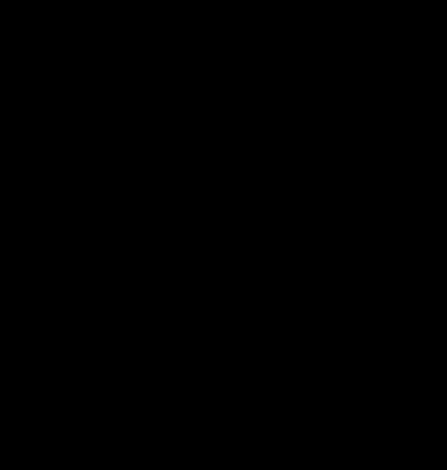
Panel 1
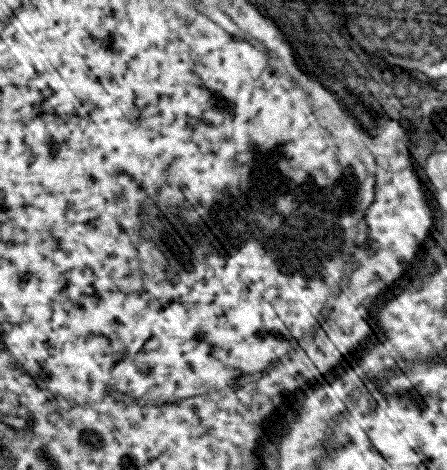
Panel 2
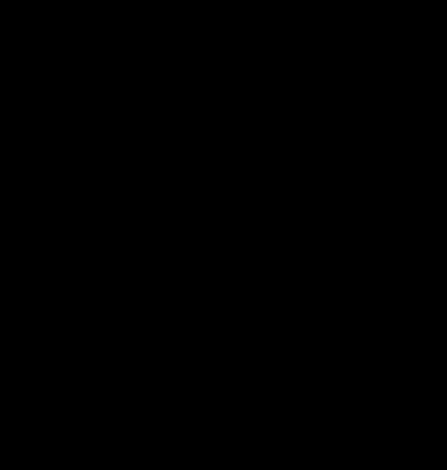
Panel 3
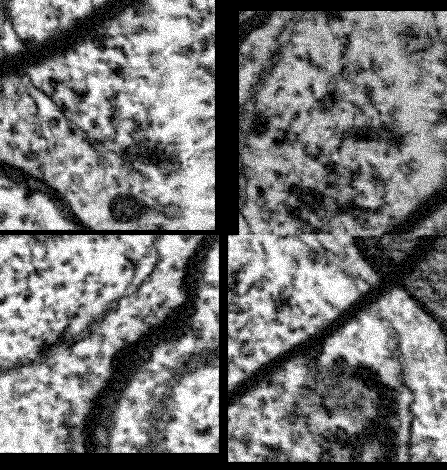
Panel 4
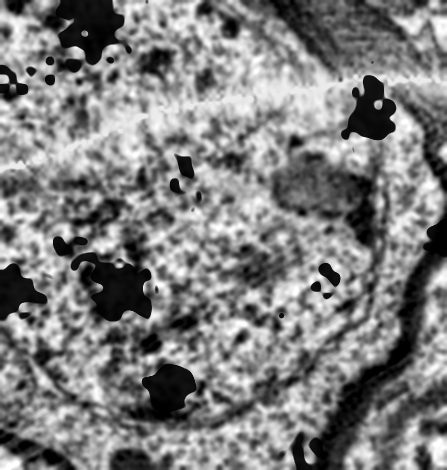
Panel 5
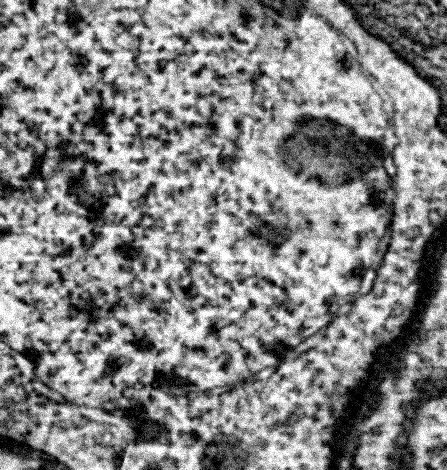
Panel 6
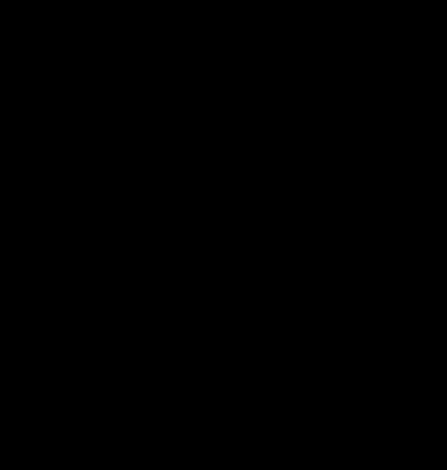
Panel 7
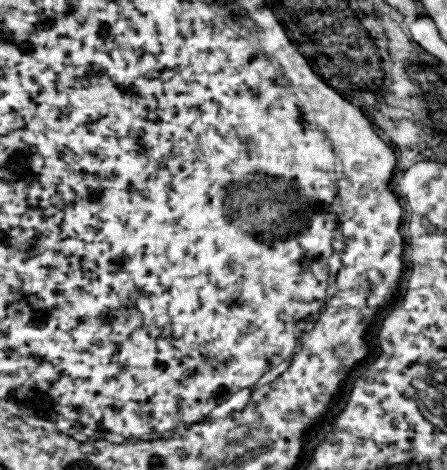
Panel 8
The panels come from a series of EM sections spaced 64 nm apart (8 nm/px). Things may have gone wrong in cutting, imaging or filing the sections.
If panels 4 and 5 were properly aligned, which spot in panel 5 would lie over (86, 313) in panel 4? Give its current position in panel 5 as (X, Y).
(300, 352)

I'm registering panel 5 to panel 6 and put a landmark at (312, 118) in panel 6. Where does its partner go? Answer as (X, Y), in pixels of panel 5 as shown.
(304, 151)

